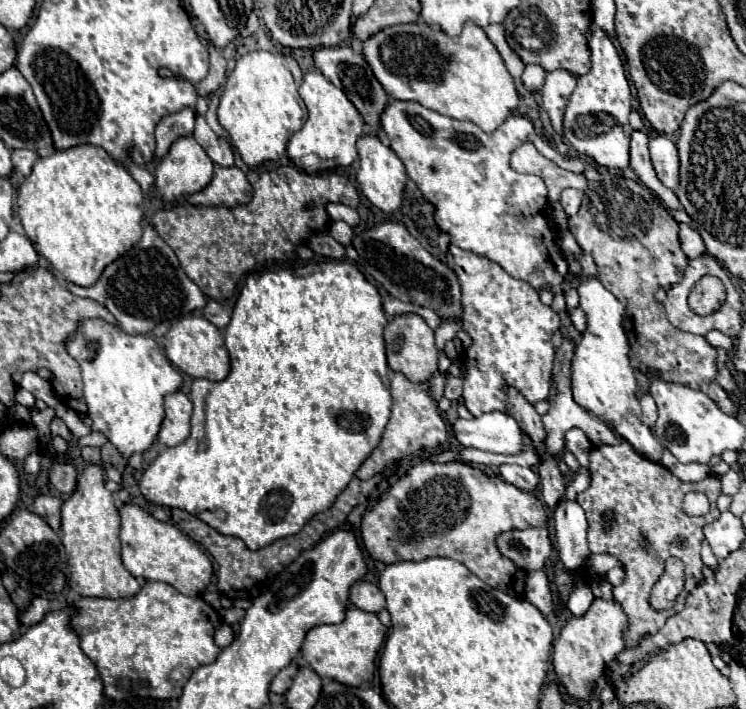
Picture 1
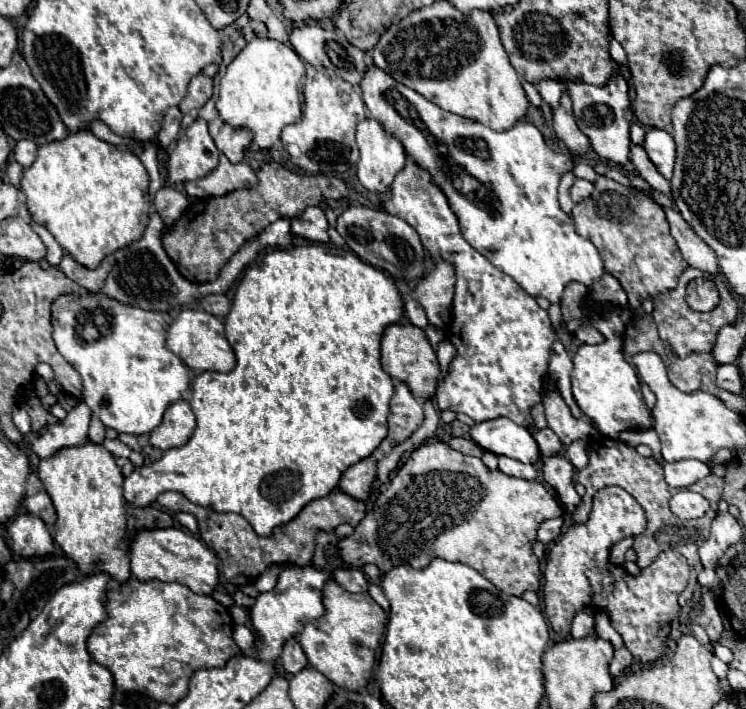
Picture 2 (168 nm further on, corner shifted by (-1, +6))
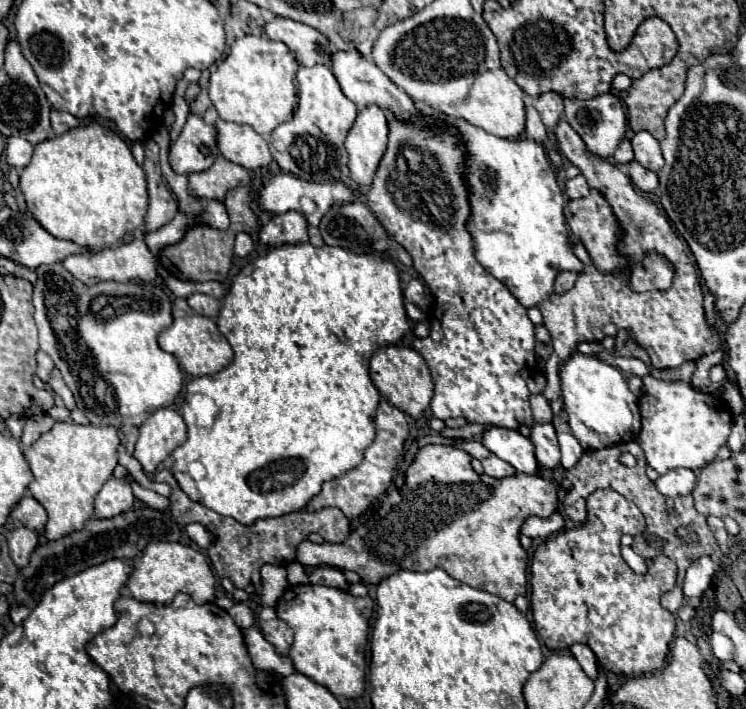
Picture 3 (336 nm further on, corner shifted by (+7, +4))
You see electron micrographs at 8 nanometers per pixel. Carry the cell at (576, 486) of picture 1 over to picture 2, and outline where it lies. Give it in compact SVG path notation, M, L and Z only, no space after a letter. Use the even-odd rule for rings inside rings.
M574 441L566 447L566 457L576 469L584 469L588 463L588 445L586 441Z

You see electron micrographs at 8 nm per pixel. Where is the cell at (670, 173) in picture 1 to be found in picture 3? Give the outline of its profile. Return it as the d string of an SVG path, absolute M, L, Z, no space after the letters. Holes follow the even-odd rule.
M640 131L632 137L632 149L634 149L636 161L642 167L646 167L650 171L660 171L662 169L664 159L662 159L660 143L648 131Z

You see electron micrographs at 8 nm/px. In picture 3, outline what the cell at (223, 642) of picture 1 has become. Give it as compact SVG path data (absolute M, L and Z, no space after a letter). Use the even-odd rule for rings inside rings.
M256 627L244 629L244 639L246 639L246 647L250 651L250 657L256 669L274 671L280 677L288 677L290 673L294 673L294 665L290 663L290 657L276 653L274 645L264 639L260 629Z

